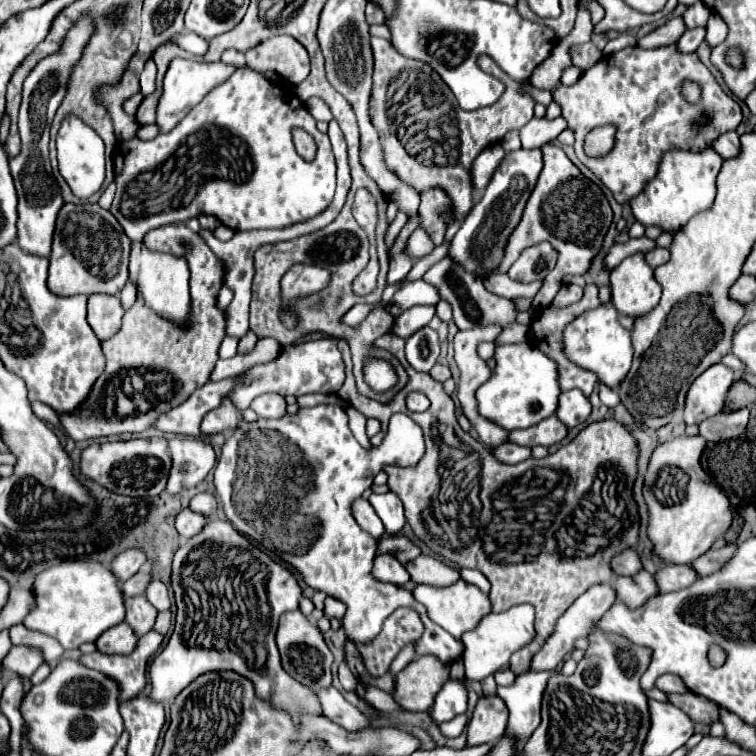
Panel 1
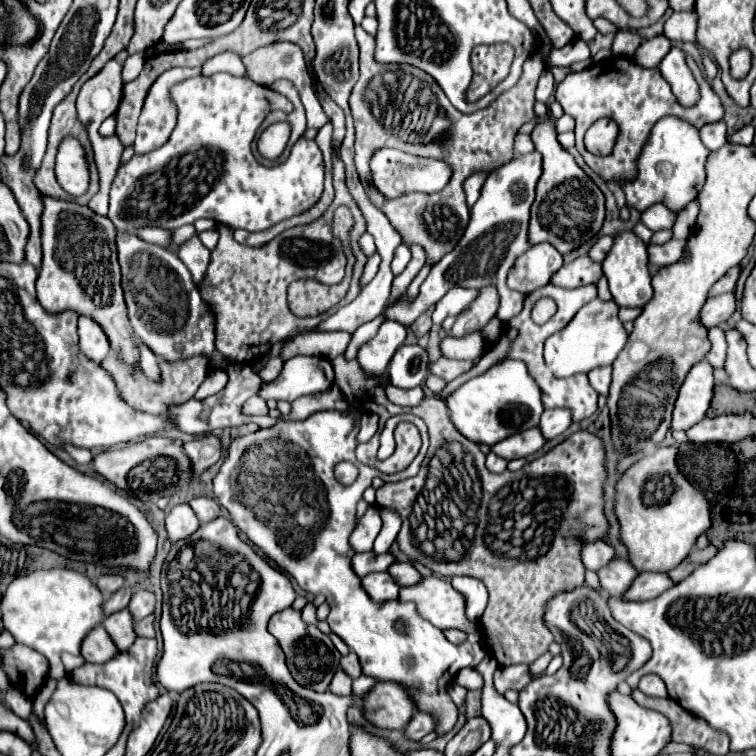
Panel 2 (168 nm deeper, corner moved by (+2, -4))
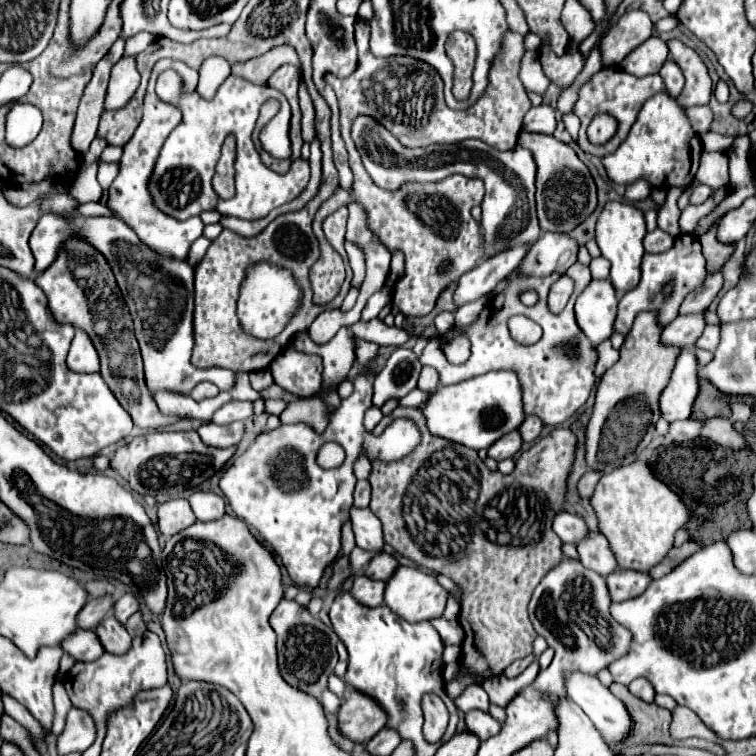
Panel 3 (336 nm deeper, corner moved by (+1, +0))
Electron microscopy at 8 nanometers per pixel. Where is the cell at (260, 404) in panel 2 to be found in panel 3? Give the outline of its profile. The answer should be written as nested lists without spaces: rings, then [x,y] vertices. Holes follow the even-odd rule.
[[[233,400],[215,412],[211,422],[231,424],[237,420],[247,420],[251,416],[253,416],[253,402],[251,400]]]

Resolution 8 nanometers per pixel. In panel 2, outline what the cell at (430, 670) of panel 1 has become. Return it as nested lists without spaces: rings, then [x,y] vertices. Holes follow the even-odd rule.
[[[376,682],[362,700],[364,718],[382,730],[402,730],[416,712],[406,690],[398,684]]]

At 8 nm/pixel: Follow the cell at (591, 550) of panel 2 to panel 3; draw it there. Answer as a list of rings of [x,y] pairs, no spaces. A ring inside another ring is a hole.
[[[569,512],[557,514],[557,520],[553,520],[553,530],[563,542],[569,542],[569,544],[577,544],[579,540],[585,540],[589,536],[589,528],[583,522],[583,518]]]

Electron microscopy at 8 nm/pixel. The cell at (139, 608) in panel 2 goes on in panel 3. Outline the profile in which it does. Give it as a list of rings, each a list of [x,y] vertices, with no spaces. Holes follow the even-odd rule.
[[[123,594],[117,602],[115,602],[115,608],[113,608],[113,614],[117,616],[117,620],[121,620],[123,624],[127,622],[127,618],[131,614],[135,614],[139,610],[139,600],[137,596],[133,594]]]

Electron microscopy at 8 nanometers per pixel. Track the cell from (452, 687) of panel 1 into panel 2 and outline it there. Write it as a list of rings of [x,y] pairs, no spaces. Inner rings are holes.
[[[414,714],[410,724],[404,728],[404,734],[408,740],[420,740],[422,736],[430,734],[434,730],[434,720],[428,714]]]

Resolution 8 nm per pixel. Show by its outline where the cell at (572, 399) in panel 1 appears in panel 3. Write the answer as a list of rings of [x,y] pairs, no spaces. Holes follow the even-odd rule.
[[[527,416],[525,424],[521,424],[519,428],[521,436],[525,436],[525,442],[533,442],[535,438],[539,438],[541,430],[543,430],[543,422],[537,416]]]

